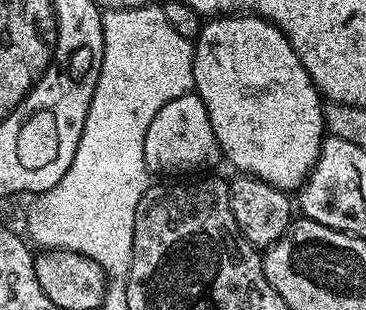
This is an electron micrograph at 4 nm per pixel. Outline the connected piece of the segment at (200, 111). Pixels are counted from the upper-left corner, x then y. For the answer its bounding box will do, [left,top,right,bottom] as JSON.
[144,94,220,172]

